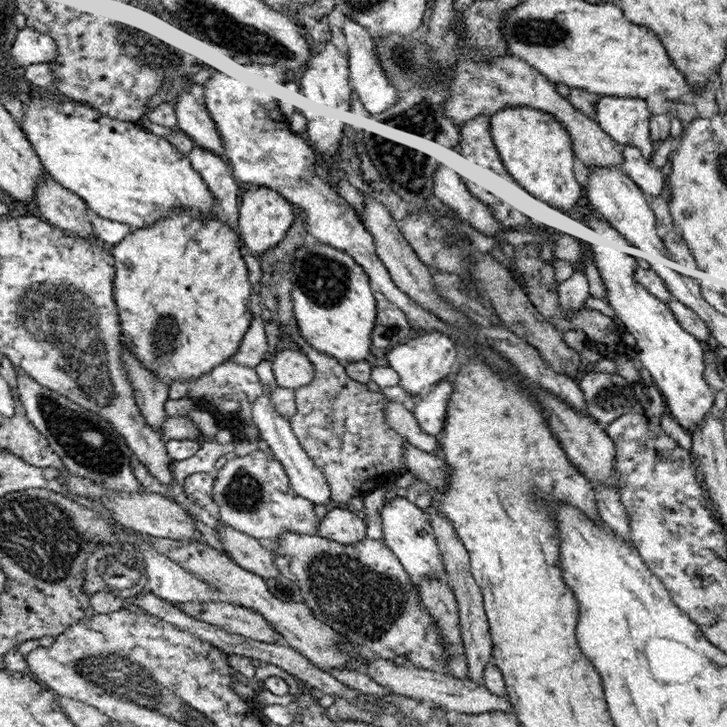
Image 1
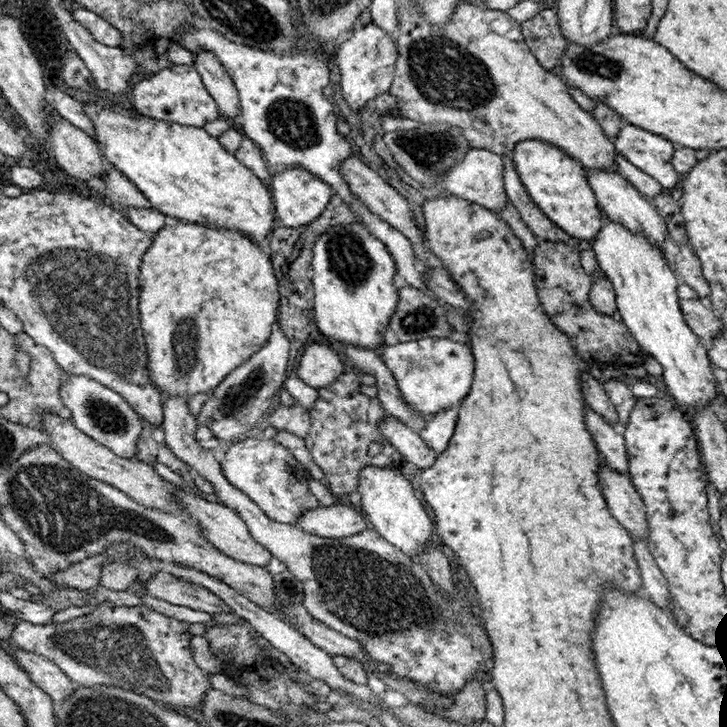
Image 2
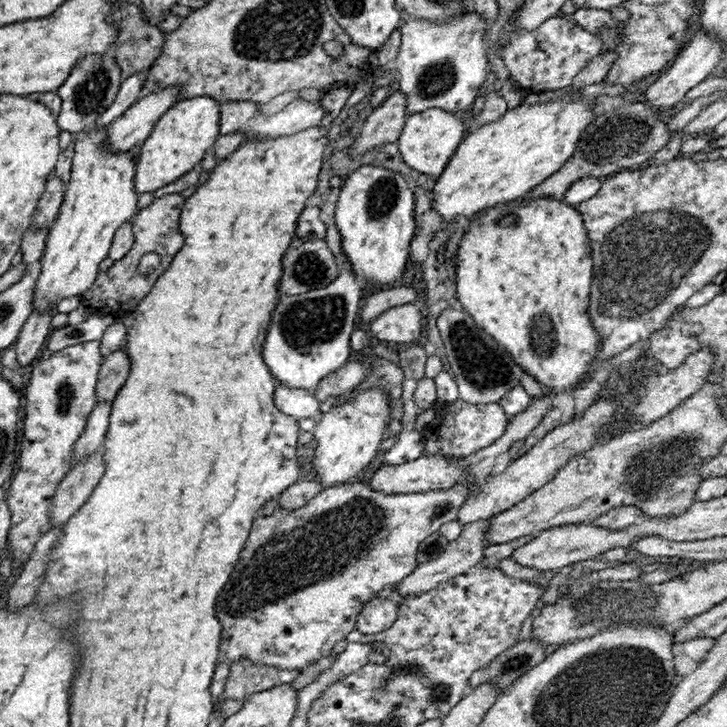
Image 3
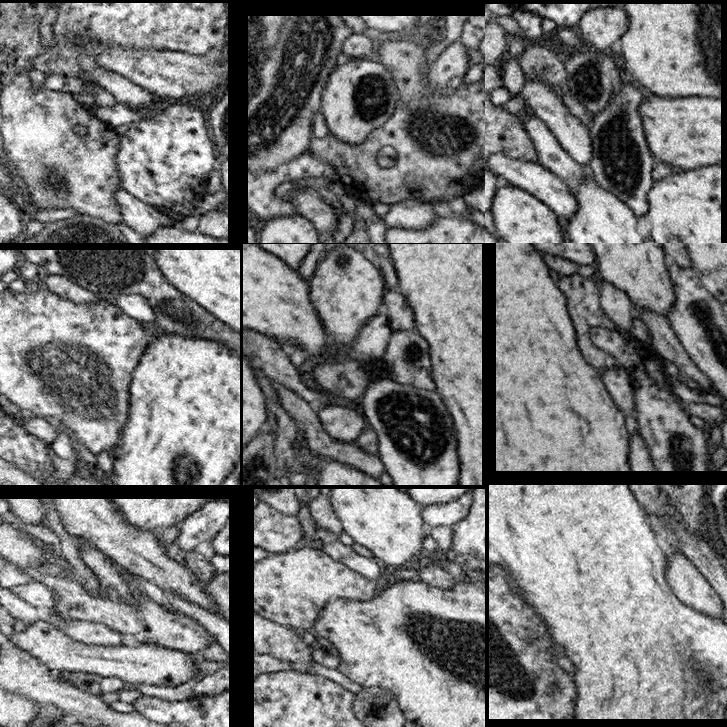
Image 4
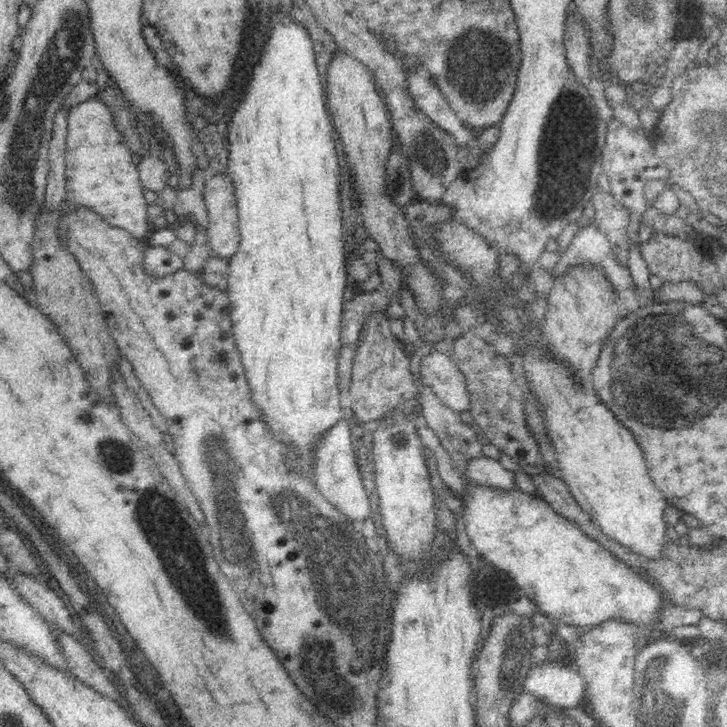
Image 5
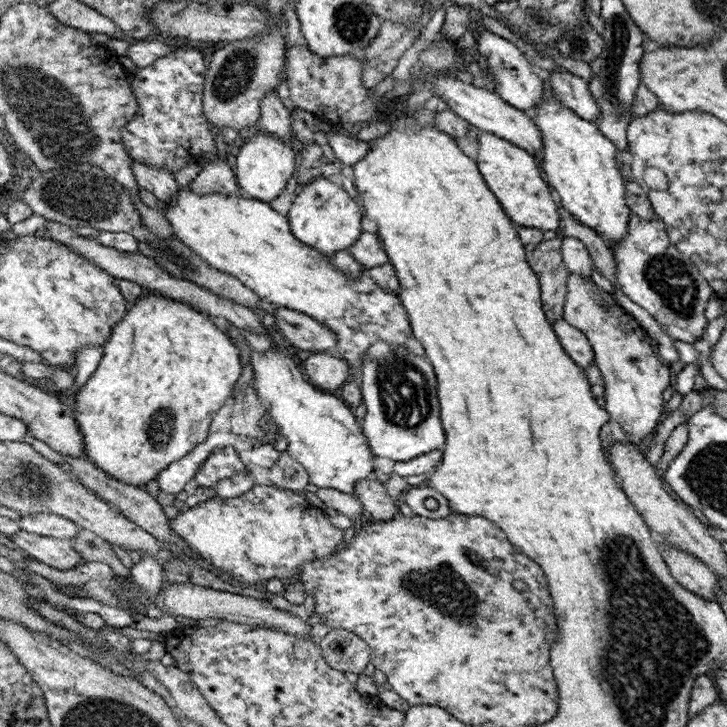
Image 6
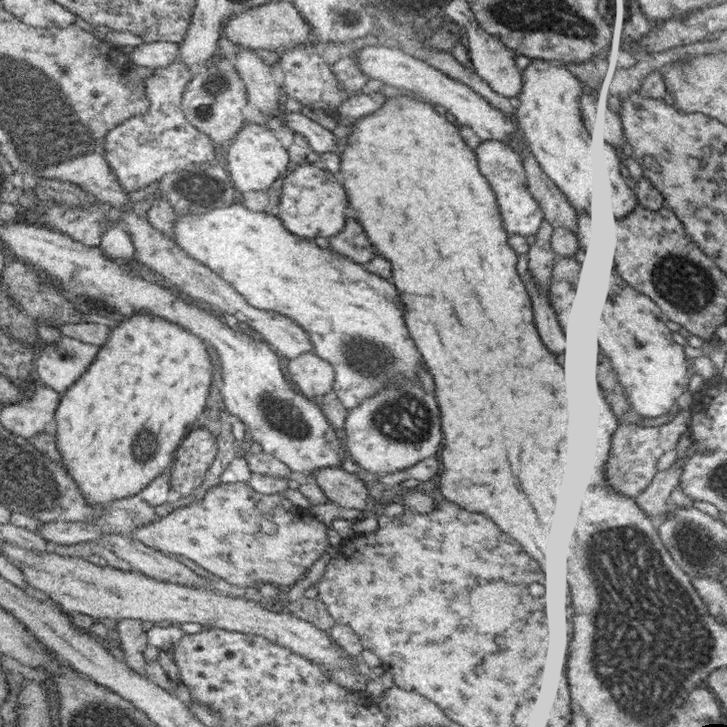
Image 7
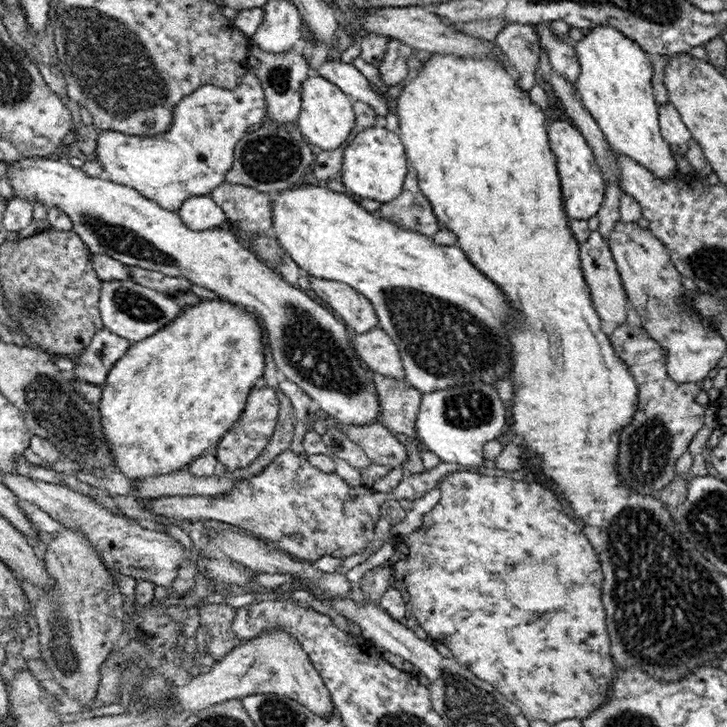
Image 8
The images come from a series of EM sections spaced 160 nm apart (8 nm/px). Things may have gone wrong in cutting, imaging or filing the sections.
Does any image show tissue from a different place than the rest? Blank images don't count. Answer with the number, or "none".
5

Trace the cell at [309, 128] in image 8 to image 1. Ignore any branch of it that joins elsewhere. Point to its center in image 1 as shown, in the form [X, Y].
[265, 218]

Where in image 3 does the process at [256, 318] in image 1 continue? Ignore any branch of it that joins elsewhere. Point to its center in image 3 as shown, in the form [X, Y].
[484, 372]

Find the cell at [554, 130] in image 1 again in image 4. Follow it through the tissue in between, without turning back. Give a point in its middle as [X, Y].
[525, 223]

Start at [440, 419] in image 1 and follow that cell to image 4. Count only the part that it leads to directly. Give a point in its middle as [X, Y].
[436, 515]

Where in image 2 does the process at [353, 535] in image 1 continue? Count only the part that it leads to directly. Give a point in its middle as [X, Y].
[337, 522]

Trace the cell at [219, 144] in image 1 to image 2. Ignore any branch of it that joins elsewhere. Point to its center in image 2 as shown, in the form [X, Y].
[217, 80]

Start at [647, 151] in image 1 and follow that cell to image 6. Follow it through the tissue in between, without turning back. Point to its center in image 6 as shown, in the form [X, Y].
[617, 75]

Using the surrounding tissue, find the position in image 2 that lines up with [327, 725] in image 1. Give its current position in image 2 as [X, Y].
[323, 719]

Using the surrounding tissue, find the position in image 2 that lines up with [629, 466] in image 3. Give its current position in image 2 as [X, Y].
[93, 506]

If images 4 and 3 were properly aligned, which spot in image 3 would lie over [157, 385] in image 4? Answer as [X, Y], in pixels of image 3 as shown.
[568, 271]

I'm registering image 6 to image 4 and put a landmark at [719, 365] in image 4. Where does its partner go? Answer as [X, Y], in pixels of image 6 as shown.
[687, 330]

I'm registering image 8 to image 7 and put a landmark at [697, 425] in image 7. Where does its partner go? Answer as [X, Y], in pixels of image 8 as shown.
[726, 409]

